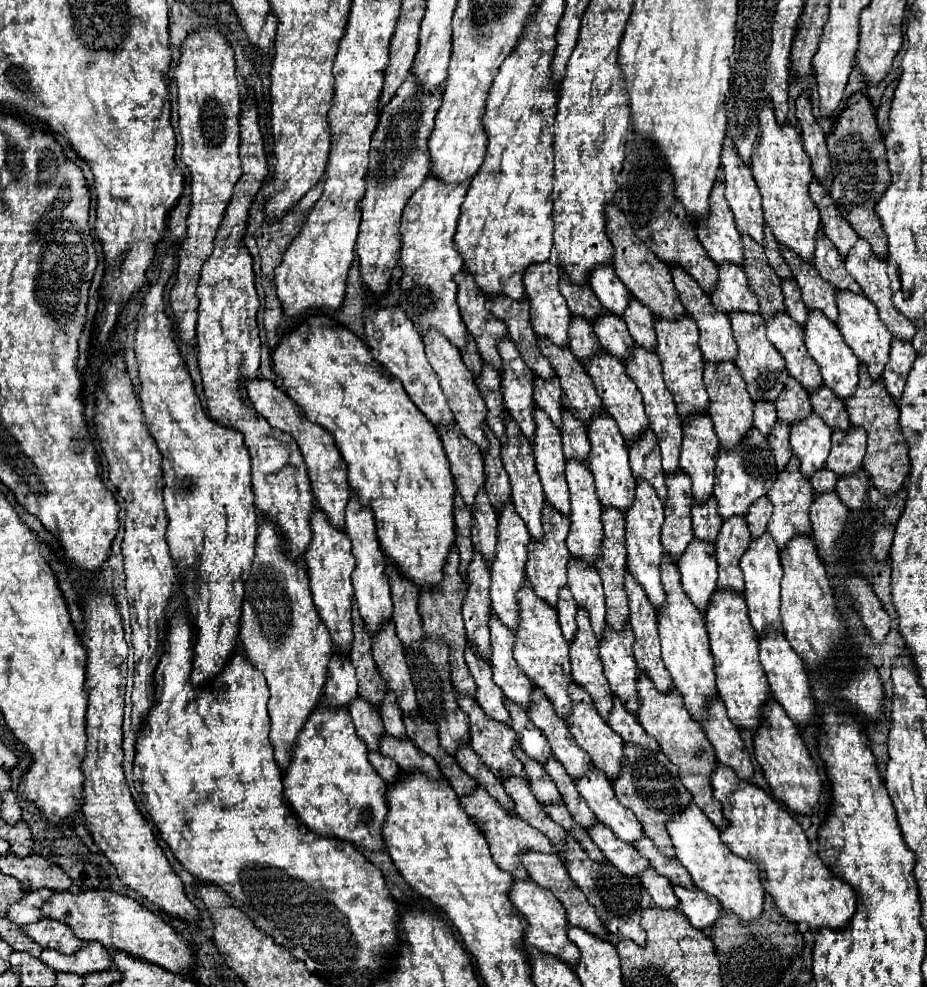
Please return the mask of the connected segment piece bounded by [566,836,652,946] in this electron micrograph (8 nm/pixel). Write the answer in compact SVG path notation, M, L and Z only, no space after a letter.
M570 836L566 842L566 866L568 866L570 878L586 894L588 902L596 908L606 930L618 940L628 938L628 940L636 942L638 946L646 946L646 932L640 928L640 918L642 918L642 912L652 906L652 898L646 892L646 888L642 886L642 882L638 878L628 878L628 876L620 874L606 860L602 864L590 860L588 854L580 848L580 844L576 844L576 840L572 840Z

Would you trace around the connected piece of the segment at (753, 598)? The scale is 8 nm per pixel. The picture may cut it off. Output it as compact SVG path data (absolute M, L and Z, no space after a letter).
M764 532L758 540L752 540L748 550L744 552L742 560L740 560L740 568L744 572L744 582L746 582L746 590L744 590L744 598L748 604L748 616L752 622L752 628L758 632L758 636L762 636L766 632L766 628L780 628L782 620L778 614L780 608L780 580L782 580L782 564L780 564L780 552L772 540L772 536L768 536L768 532Z

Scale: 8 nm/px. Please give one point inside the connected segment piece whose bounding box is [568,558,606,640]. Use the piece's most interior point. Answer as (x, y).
(586, 586)

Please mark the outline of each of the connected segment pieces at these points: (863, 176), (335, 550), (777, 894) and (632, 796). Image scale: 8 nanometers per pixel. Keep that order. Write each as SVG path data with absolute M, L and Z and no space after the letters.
M862 92L852 94L846 100L846 110L840 114L840 120L834 128L834 132L828 136L828 152L832 158L832 174L834 174L834 184L830 188L830 196L836 202L838 210L842 216L850 222L854 232L868 240L872 246L872 252L886 260L888 244L886 244L886 234L880 226L880 218L874 212L876 202L882 198L890 184L890 170L886 162L886 148L884 140L880 138L882 134L878 132L876 126L876 114L872 110L870 98Z
M318 508L312 514L312 532L314 532L314 538L312 538L310 548L306 550L304 560L308 566L314 604L318 608L322 622L326 624L326 628L330 632L334 650L346 658L352 648L352 618L350 618L352 580L350 580L350 574L354 570L354 556L350 550L350 538L346 536L346 532L332 528L326 522L326 516L322 514L322 510L318 510Z
M718 764L712 774L712 788L728 820L728 826L720 830L722 842L740 858L758 864L762 886L774 898L786 920L808 924L814 930L844 928L856 912L856 892L844 880L836 878L818 854L812 852L802 826L762 788L740 780L732 768Z
M626 744L624 758L622 758L622 770L612 786L614 786L614 792L620 804L630 808L636 814L636 818L640 820L644 828L644 834L654 840L658 850L668 858L676 858L676 850L666 830L666 820L682 812L692 802L692 794L682 786L678 778L678 768L662 752L644 750L636 744Z

